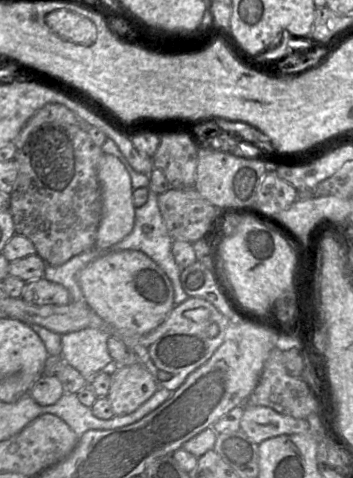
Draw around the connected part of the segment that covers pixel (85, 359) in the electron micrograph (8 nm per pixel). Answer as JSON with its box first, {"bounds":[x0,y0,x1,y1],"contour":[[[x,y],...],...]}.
{"bounds":[61,328,114,381],"contour":[[[92,328],[61,335],[62,358],[64,362],[76,369],[86,380],[90,381],[101,371],[109,370],[114,365],[108,348],[109,335]]]}

